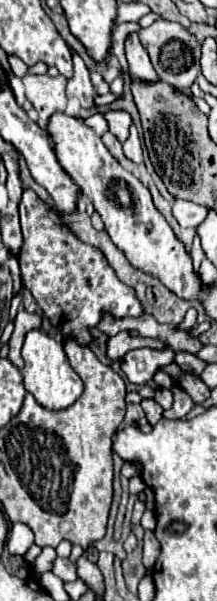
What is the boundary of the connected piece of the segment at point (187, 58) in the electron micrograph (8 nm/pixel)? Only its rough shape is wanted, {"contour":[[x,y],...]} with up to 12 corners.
{"contour":[[177,22],[139,30],[159,78],[191,88],[201,46]]}

